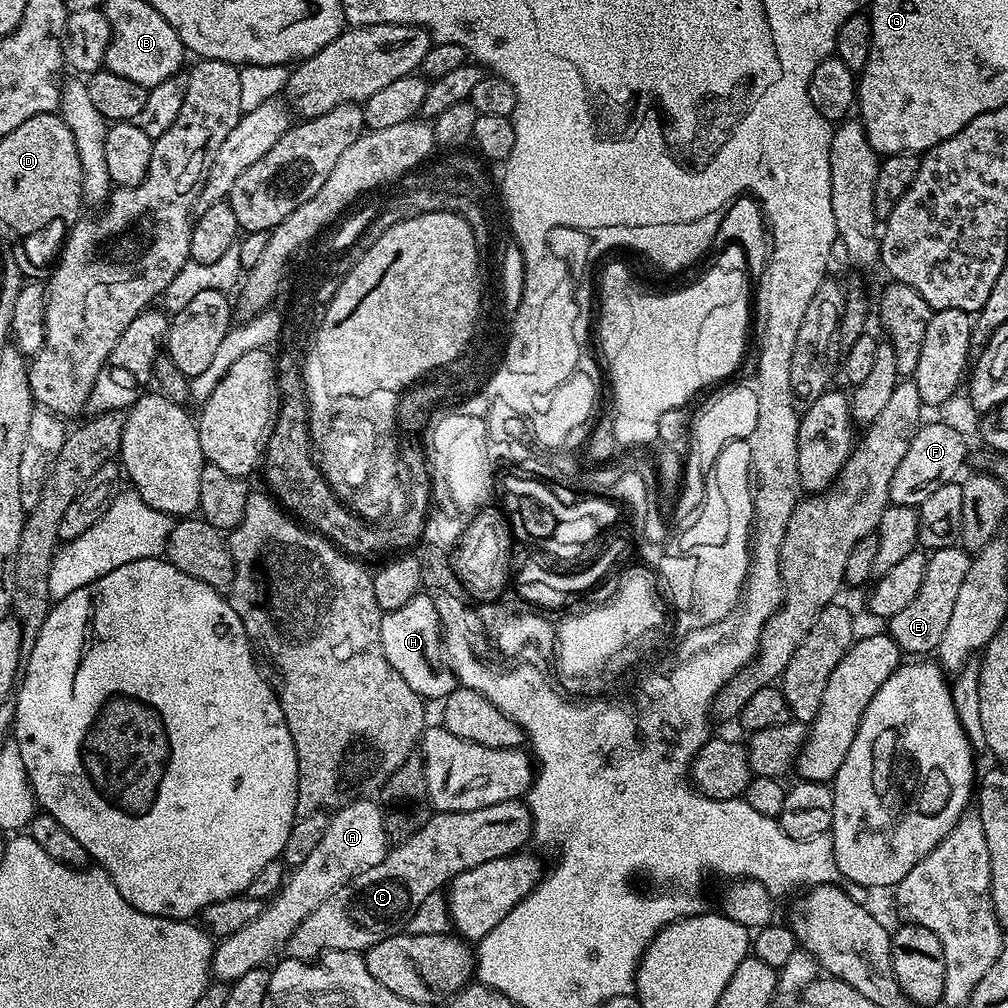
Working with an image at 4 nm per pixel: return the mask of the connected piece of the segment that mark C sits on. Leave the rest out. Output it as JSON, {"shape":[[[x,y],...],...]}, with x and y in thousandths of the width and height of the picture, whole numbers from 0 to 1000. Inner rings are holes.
{"shape":[[[519,793],[494,796],[490,800],[461,806],[433,806],[425,813],[423,819],[415,823],[415,827],[386,840],[375,859],[367,859],[367,863],[356,865],[350,873],[331,883],[327,891],[315,898],[288,927],[284,938],[285,947],[291,952],[309,954],[322,944],[360,945],[400,922],[411,903],[419,899],[419,894],[427,891],[427,887],[438,884],[454,867],[478,855],[486,855],[490,849],[515,846],[519,842],[516,840],[528,832],[528,808]]]}

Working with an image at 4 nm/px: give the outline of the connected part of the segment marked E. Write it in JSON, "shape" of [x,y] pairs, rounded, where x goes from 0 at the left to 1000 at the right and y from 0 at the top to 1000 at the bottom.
{"shape":[[[955,543],[930,544],[921,552],[919,573],[915,573],[915,581],[911,590],[879,617],[880,630],[885,632],[894,648],[902,652],[913,653],[918,649],[928,648],[935,637],[935,628],[942,617],[942,609],[946,609],[946,597],[950,594],[950,585],[958,573],[958,565],[962,565],[964,552]]]}

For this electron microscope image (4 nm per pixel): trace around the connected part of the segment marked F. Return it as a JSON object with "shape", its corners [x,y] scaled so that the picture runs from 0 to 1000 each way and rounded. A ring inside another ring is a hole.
{"shape":[[[914,420],[907,435],[903,435],[903,442],[899,445],[895,458],[891,458],[891,466],[887,466],[887,474],[883,474],[882,497],[891,502],[909,504],[919,498],[927,486],[945,479],[957,467],[956,455],[959,452],[960,444],[950,426],[943,425],[940,421]]]}

